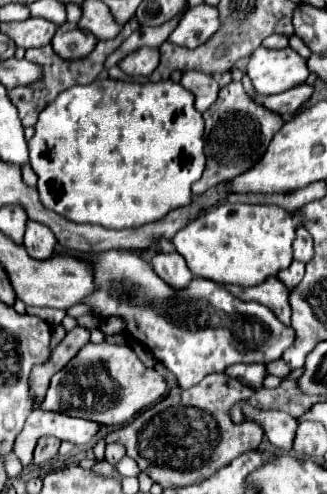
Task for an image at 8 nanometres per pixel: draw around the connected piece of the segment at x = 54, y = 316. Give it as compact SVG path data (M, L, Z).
M26 307L26 313L44 319L44 321L50 323L52 327L58 325L58 323L64 319L64 315L66 315L66 311L60 311L60 309L40 309L40 307Z

